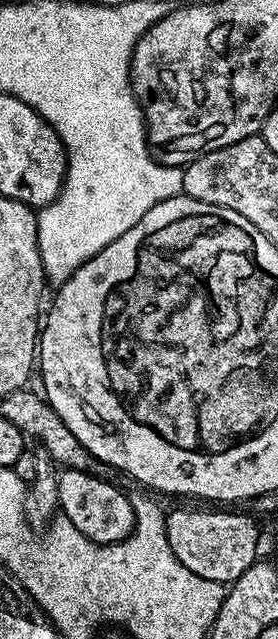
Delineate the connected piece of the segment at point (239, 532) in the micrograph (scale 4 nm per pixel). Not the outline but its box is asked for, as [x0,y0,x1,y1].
[166,508,260,584]

